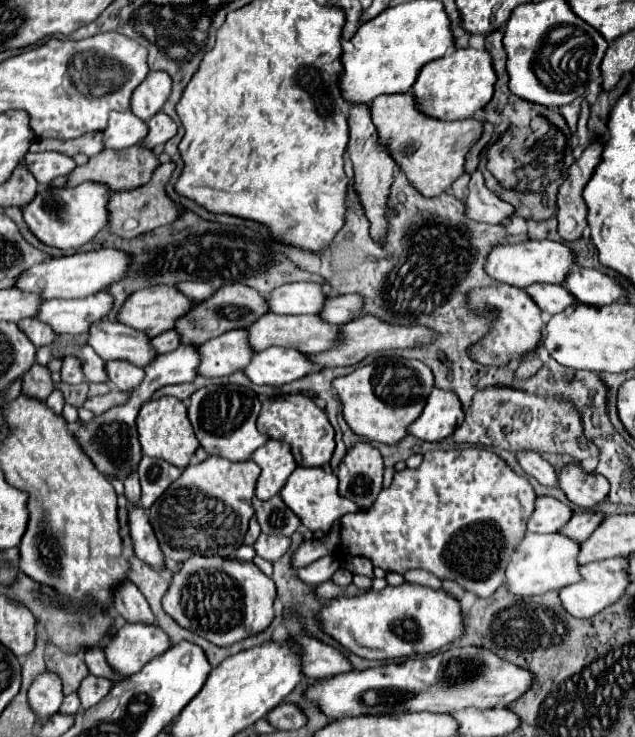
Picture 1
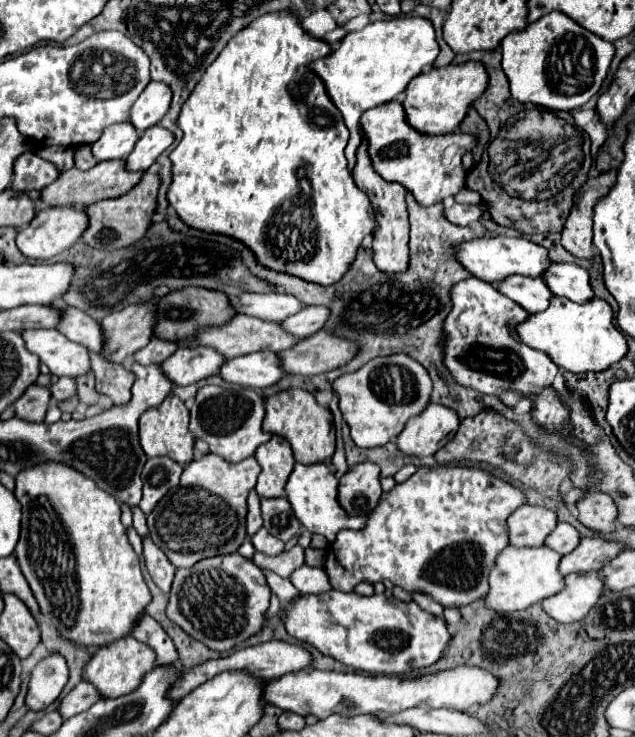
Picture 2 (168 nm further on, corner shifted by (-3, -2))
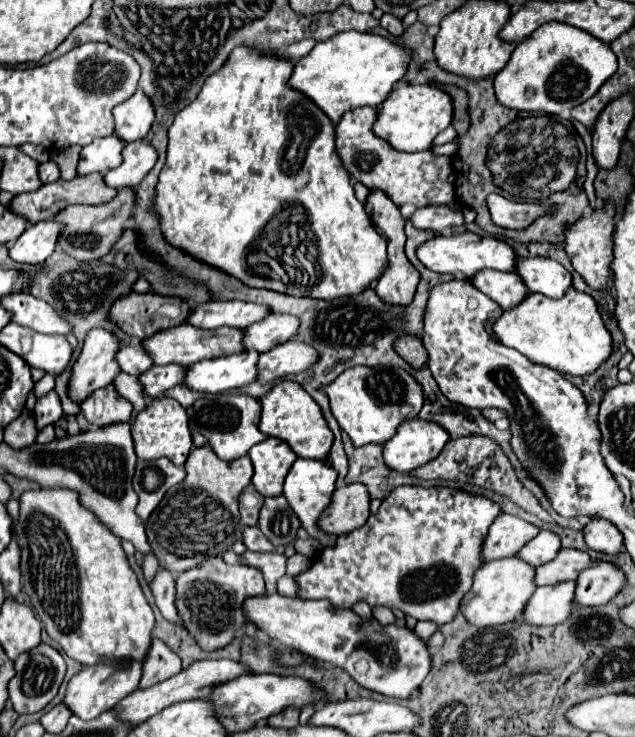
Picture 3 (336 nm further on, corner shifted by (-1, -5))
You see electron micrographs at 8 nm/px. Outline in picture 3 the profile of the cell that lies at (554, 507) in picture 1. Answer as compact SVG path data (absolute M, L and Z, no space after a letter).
M500 514L492 522L488 536L484 540L484 550L482 550L484 562L516 556L522 546L526 546L534 536L538 536L538 532L540 532L538 526L524 522L518 516Z

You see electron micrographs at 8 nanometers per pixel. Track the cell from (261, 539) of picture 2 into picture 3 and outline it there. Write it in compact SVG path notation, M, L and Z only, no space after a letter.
M252 526L252 528L244 528L244 544L248 550L252 552L274 552L276 548L270 544L270 540L266 540L266 536L260 532L260 528Z

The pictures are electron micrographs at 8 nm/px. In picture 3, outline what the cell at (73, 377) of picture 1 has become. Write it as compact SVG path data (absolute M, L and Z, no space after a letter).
M52 390L52 392L48 392L46 396L38 398L36 408L34 408L34 414L36 414L38 430L42 430L42 428L48 426L48 424L56 424L56 422L64 416L62 404L60 404L60 400L58 400L58 394Z

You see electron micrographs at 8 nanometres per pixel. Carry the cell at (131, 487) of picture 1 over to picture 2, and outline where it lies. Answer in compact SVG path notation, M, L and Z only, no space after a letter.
M136 507L134 511L134 529L136 529L136 533L144 539L144 537L148 537L148 527L146 527L146 515Z

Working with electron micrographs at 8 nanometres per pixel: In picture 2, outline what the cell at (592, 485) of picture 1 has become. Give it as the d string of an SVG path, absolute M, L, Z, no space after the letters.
M588 491L588 497L580 499L580 503L576 507L580 513L578 519L584 527L588 527L600 535L614 531L618 511L616 511L616 505L610 495Z

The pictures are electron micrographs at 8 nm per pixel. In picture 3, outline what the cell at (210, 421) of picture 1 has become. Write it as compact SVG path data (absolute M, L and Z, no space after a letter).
M214 394L214 396L204 396L200 400L196 400L194 404L194 416L190 418L192 428L196 432L200 432L202 436L208 438L210 448L214 450L216 456L220 456L222 460L236 460L248 454L248 450L266 440L266 436L258 430L258 422L260 422L260 412L262 406L256 398L250 398L246 394Z

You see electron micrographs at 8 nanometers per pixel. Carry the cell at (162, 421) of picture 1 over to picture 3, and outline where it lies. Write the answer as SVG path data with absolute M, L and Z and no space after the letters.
M154 398L146 404L146 408L136 416L132 424L132 438L134 448L140 460L154 460L154 458L170 458L176 466L184 466L190 450L192 450L192 438L188 430L188 414L186 410L172 398Z

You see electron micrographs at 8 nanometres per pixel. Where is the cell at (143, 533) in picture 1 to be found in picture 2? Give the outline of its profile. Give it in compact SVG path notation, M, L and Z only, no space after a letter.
M150 537L144 539L144 559L146 559L146 569L152 577L152 581L164 593L170 593L170 585L172 585L176 567L164 557L164 553L160 553L160 549L156 549L156 545L152 545Z

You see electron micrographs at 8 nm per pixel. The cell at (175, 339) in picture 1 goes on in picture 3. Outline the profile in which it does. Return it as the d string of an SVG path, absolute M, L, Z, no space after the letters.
M132 342L126 348L120 348L116 360L118 360L122 372L134 374L134 376L140 376L142 372L146 372L152 366L150 354L142 348L142 342Z

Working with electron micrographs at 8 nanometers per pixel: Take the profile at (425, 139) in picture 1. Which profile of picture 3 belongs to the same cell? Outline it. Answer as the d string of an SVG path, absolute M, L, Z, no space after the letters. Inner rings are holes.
M356 108L342 116L340 124L336 126L336 150L348 174L362 182L366 188L378 188L388 194L388 198L398 206L412 206L422 208L430 204L452 204L456 200L454 186L448 182L452 174L452 158L450 156L436 156L432 150L424 152L402 152L390 146L388 140L382 140L374 134L372 126L376 122L376 108ZM432 160L440 168L440 178L436 182L426 182L422 164Z

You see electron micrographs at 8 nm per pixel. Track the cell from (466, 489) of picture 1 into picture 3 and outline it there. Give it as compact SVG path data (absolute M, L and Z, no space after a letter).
M398 486L362 528L340 536L334 546L322 550L318 560L306 572L296 576L300 586L298 598L326 598L336 608L352 608L356 600L364 598L370 606L382 604L388 608L398 608L416 620L446 624L454 620L462 596L470 592L472 576L482 566L482 540L486 540L486 532L498 514L500 506L480 494L454 490L448 486Z

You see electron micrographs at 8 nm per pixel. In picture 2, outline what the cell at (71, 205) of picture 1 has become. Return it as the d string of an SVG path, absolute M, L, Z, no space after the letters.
M64 205L64 207L40 209L36 213L36 217L30 221L30 225L26 225L24 229L18 231L16 245L22 251L22 255L28 259L50 259L50 257L70 249L76 243L76 239L80 239L86 225L88 225L88 217L82 207L76 209L76 207Z

